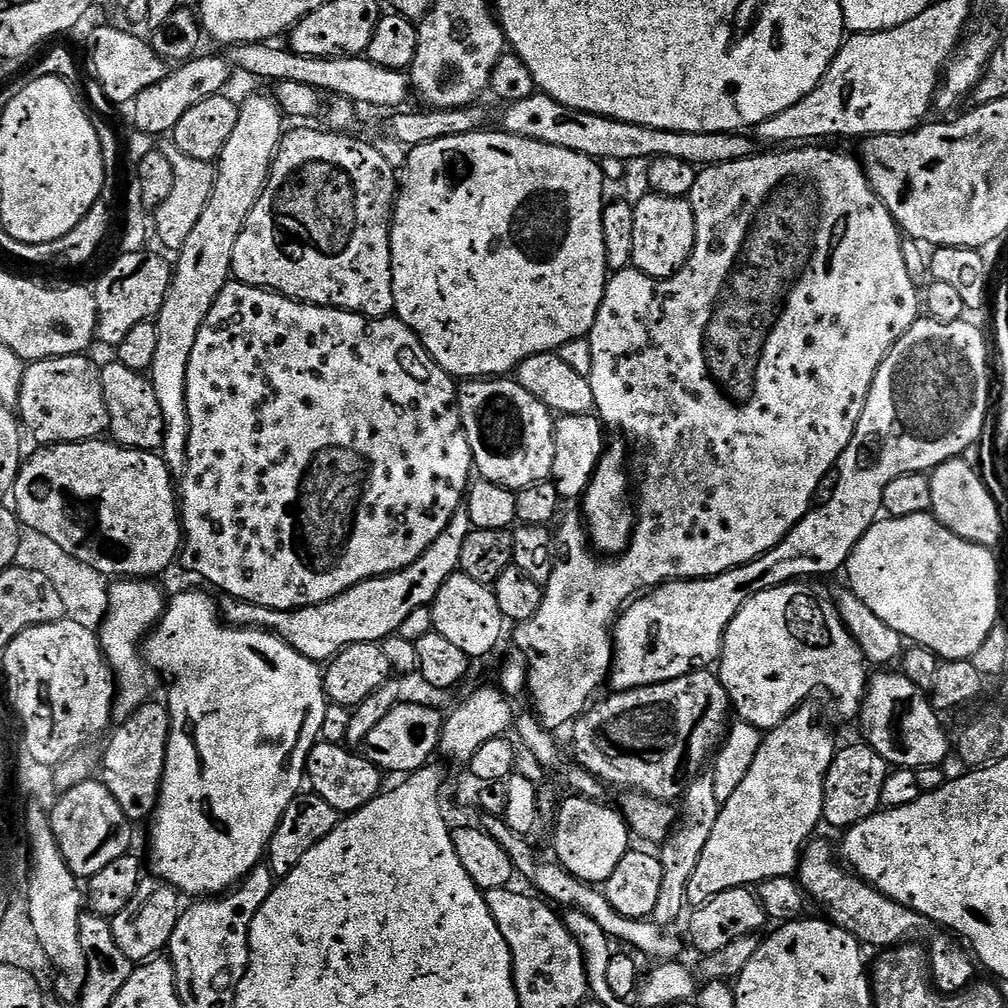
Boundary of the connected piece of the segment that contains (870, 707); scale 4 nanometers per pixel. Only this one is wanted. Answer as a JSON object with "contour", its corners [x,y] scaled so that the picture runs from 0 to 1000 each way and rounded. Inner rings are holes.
{"contour":[[[877,665],[872,669],[866,670],[863,675],[861,688],[857,693],[855,703],[855,715],[857,714],[857,722],[861,725],[859,736],[871,748],[875,748],[875,752],[883,760],[889,762],[904,762],[912,764],[914,762],[932,762],[938,756],[940,745],[945,745],[946,738],[940,735],[940,726],[937,723],[934,707],[925,701],[922,688],[918,684],[912,683],[896,666]]]}

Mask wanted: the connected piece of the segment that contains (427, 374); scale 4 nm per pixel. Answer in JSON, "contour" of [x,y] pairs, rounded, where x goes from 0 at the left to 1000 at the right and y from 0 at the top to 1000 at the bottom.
{"contour":[[[228,280],[216,292],[212,304],[208,304],[208,312],[204,312],[204,319],[200,319],[200,327],[196,327],[196,339],[192,339],[192,347],[188,347],[188,363],[185,367],[185,395],[187,396],[187,410],[188,411],[188,438],[187,439],[187,462],[181,469],[177,480],[177,492],[181,497],[181,523],[183,538],[181,541],[181,560],[191,563],[200,574],[214,583],[219,583],[222,591],[230,591],[234,595],[252,597],[256,601],[264,601],[272,605],[288,605],[289,603],[303,603],[323,597],[345,583],[357,579],[360,575],[370,575],[372,571],[384,571],[387,567],[394,567],[413,557],[434,534],[440,529],[447,518],[448,511],[457,507],[462,496],[462,489],[466,483],[464,471],[469,471],[468,447],[466,438],[462,435],[462,427],[456,418],[456,406],[452,399],[454,381],[444,372],[435,359],[421,346],[419,339],[399,318],[392,315],[370,315],[358,313],[355,310],[341,310],[337,306],[319,306],[315,302],[303,302],[297,298],[289,298],[277,290],[267,290],[265,286],[250,286],[246,282]]]}

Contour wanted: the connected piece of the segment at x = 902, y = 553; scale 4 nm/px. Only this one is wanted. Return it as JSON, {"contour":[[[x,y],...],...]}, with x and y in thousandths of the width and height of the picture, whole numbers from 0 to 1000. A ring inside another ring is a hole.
{"contour":[[[924,509],[880,513],[865,520],[863,526],[852,536],[851,542],[848,543],[842,556],[841,566],[843,565],[843,575],[846,579],[844,579],[846,586],[853,592],[853,595],[859,597],[859,599],[871,609],[875,617],[879,617],[884,624],[890,625],[898,634],[914,642],[923,644],[923,646],[932,651],[936,656],[961,655],[966,648],[970,647],[975,637],[978,637],[982,625],[984,625],[992,615],[992,611],[990,611],[992,607],[992,563],[987,550],[988,548],[985,545],[974,540],[964,539],[942,527],[934,521]]]}

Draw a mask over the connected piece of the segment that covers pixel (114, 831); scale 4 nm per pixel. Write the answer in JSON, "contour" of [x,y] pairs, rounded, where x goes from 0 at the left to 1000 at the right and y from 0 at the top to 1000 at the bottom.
{"contour":[[[92,772],[73,780],[59,792],[61,794],[53,802],[50,802],[52,822],[54,823],[54,831],[62,843],[62,851],[65,851],[65,859],[69,859],[69,863],[75,870],[86,871],[97,867],[97,863],[109,859],[109,855],[114,855],[115,852],[128,848],[130,841],[127,840],[131,837],[132,814],[127,813],[125,808],[121,808],[121,800],[117,800],[113,788],[109,788],[109,784],[103,777]]]}

